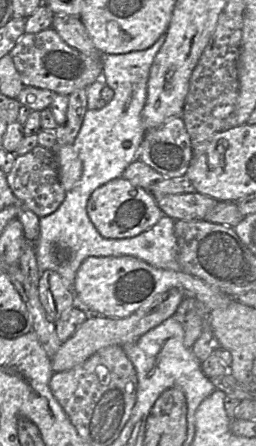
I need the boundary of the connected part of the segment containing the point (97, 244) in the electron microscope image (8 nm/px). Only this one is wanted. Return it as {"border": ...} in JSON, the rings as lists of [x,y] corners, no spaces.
{"border":[[[163,34],[145,50],[101,55],[102,79],[105,85],[113,90],[114,96],[102,109],[86,111],[73,143],[82,161],[81,178],[66,192],[64,201],[56,211],[39,219],[40,234],[35,242],[39,271],[56,271],[70,288],[73,286],[81,263],[88,257],[132,256],[155,268],[182,271],[178,262],[173,218],[163,214],[154,226],[138,236],[107,239],[99,234],[86,210],[92,192],[113,179],[120,178],[127,166],[138,158],[140,145],[146,132],[142,125],[141,112],[147,98],[149,72],[165,40],[166,34]]]}

